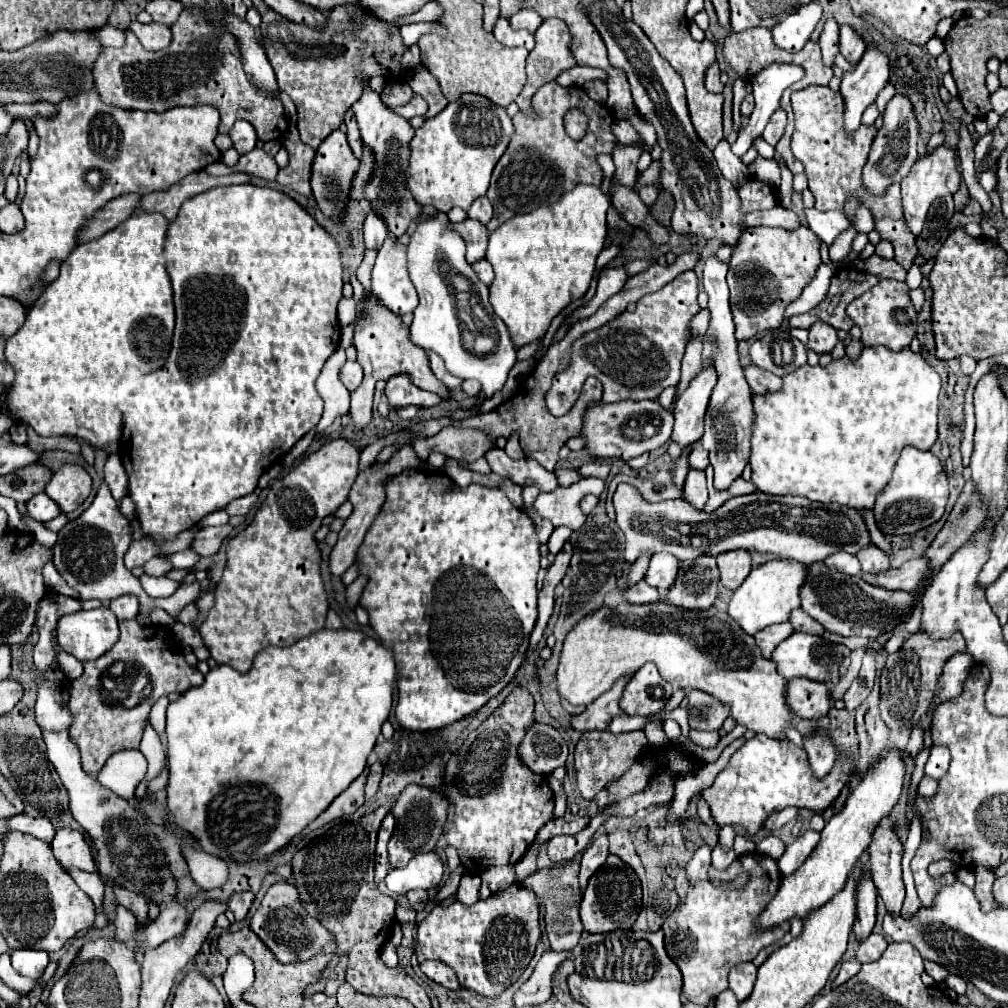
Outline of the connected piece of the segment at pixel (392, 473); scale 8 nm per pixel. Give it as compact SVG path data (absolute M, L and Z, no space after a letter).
M402 445L388 461L382 461L382 463L380 463L380 461L374 461L374 463L370 463L368 469L364 469L362 473L358 473L358 477L356 477L356 481L354 481L354 485L352 485L352 491L350 491L350 503L354 505L354 511L352 511L352 515L346 519L346 523L344 523L344 527L342 527L342 531L340 531L338 543L334 545L332 555L330 555L330 571L332 571L332 575L340 577L340 575L354 563L356 551L358 551L358 547L362 545L366 531L370 529L370 525L374 523L374 519L378 517L378 513L380 513L380 509L382 509L384 501L386 501L386 499L384 499L384 495L386 495L384 491L386 491L388 479L400 475L404 469L414 469L414 467L420 467L420 465L422 465L422 463L418 461L418 457L416 457L416 453L412 451L412 447L410 447L410 445Z

